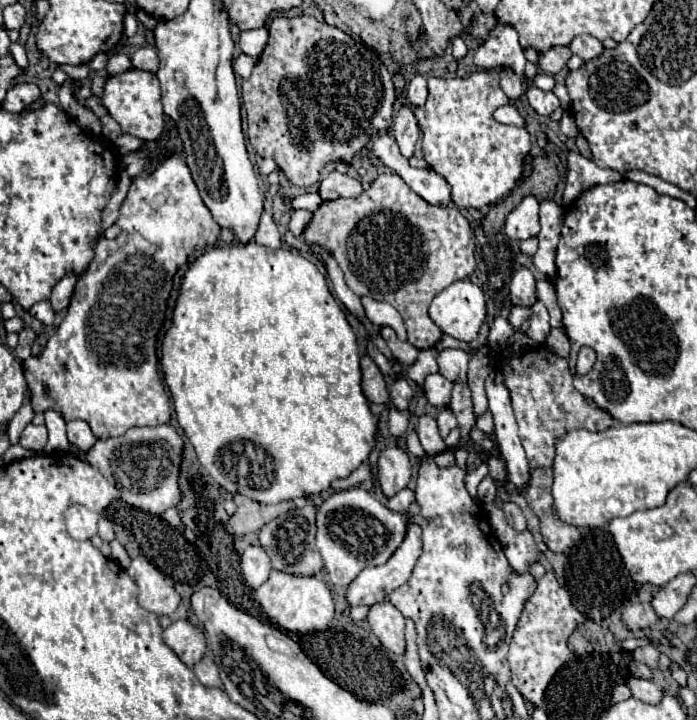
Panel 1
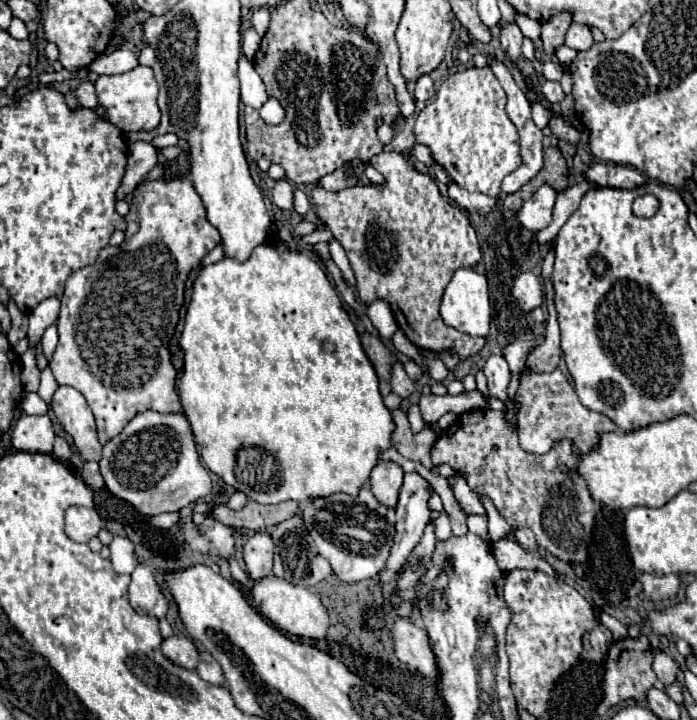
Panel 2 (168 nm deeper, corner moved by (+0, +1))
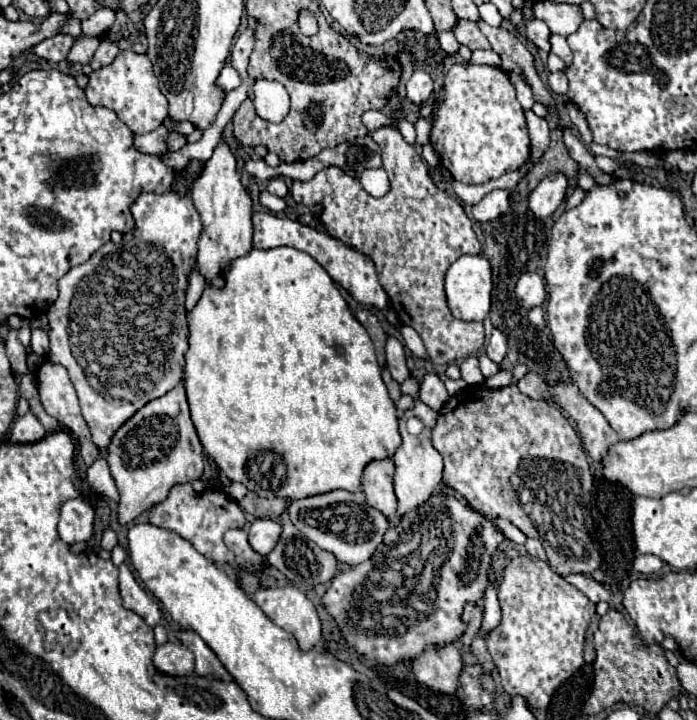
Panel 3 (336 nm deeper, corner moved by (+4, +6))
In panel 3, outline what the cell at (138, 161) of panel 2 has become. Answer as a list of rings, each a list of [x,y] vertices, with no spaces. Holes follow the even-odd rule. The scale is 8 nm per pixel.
[[[161,124],[157,130],[153,130],[149,134],[137,134],[135,136],[135,148],[143,154],[151,154],[151,156],[161,158],[167,152],[167,146],[165,146],[167,136],[169,136],[167,124]]]

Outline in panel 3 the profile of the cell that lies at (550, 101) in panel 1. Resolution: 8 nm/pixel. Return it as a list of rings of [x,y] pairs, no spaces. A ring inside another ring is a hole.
[[[551,72],[549,74],[549,88],[555,94],[565,96],[567,94],[567,76],[565,76],[565,72]]]

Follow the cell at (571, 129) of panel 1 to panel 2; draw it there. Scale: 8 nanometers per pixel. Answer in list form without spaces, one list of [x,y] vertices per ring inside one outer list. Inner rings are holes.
[[[535,103],[535,105],[531,107],[531,113],[533,113],[533,121],[535,121],[535,125],[537,125],[539,129],[547,127],[547,123],[549,123],[549,111],[547,111],[543,105]]]

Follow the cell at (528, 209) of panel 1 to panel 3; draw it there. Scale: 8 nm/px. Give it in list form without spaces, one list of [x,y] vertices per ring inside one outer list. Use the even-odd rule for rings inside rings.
[[[563,174],[545,176],[529,196],[529,210],[535,218],[551,216],[565,198],[567,178]]]

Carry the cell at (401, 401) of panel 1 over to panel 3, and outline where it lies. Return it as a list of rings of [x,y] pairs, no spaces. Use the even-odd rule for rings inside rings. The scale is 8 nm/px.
[[[387,338],[385,352],[387,352],[387,368],[389,368],[391,376],[393,376],[393,380],[397,384],[403,384],[409,378],[409,370],[407,370],[407,364],[405,364],[403,344],[397,338]]]

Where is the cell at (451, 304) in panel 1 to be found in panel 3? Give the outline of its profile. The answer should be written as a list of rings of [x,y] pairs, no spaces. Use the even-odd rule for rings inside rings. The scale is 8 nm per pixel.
[[[481,254],[461,256],[451,264],[445,276],[445,294],[451,314],[465,322],[483,322],[491,306],[491,288],[491,266],[487,264],[487,258],[483,258]]]

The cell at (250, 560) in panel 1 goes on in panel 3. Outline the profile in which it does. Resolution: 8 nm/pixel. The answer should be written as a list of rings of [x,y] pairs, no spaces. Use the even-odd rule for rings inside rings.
[[[259,518],[247,528],[247,534],[249,534],[251,548],[257,554],[267,556],[275,548],[275,544],[281,536],[281,524],[275,520],[269,520],[269,518]]]

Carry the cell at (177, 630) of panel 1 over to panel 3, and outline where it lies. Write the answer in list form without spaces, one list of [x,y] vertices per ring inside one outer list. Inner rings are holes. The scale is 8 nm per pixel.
[[[165,642],[157,646],[153,662],[161,672],[171,676],[185,676],[193,672],[193,652],[181,642]]]

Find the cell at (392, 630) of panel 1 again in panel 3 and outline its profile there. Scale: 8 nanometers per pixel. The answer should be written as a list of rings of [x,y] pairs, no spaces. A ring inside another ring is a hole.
[[[455,644],[427,646],[413,660],[413,672],[421,684],[435,692],[455,694],[459,672],[463,668],[459,648]]]

